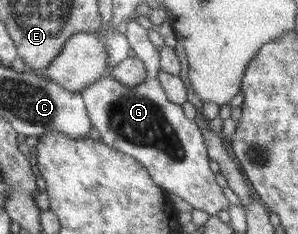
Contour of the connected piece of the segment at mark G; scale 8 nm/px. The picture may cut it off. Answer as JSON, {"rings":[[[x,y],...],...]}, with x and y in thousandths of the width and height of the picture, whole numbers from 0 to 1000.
{"rings":[[[433,81],[416,154],[483,269],[487,342],[453,372],[419,372],[356,312],[275,385],[305,530],[332,560],[336,598],[460,679],[557,829],[581,821],[651,893],[685,897],[705,923],[762,897],[772,868],[705,718],[708,675],[671,547],[654,513],[621,500],[607,449],[567,436],[530,338],[534,209],[513,197],[493,128],[453,81]]]}

